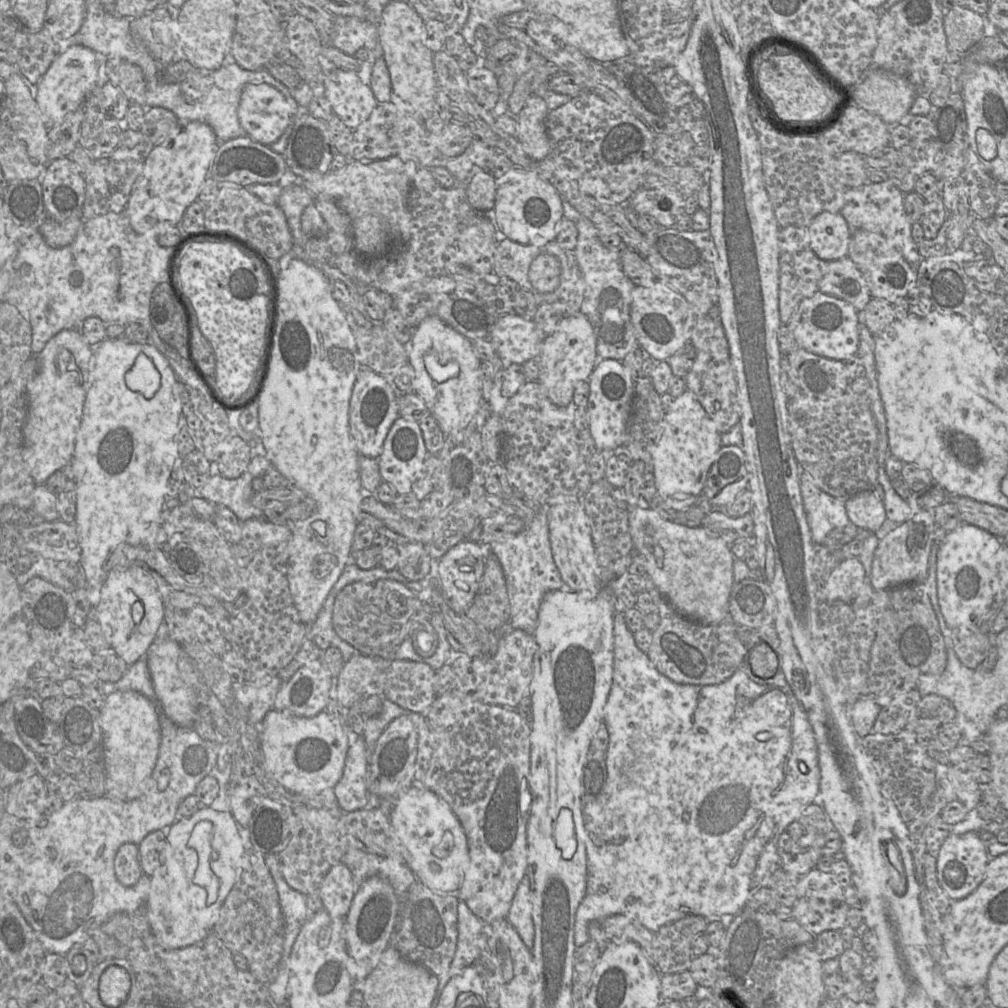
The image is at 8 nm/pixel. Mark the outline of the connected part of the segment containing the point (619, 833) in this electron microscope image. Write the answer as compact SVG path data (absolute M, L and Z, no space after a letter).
M622 613L614 616L614 663L613 681L605 706L605 721L610 734L606 753L608 777L604 792L597 802L586 802L584 821L587 848L587 885L579 904L574 923L576 948L586 943L589 923L614 914L626 914L636 918L649 930L689 915L703 916L708 920L728 920L741 912L749 898L761 887L766 874L781 868L778 862L778 840L789 824L798 821L801 812L818 801L821 772L816 740L807 714L794 695L784 672L779 671L765 683L753 680L752 670L746 661L726 681L716 685L688 685L670 680L661 674L648 655L635 644L634 634L629 631Z

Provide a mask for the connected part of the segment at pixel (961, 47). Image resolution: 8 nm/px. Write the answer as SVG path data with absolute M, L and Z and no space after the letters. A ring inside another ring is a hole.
M964 6L945 10L944 31L949 51L966 54L984 35L997 35L998 29L987 25L984 15Z

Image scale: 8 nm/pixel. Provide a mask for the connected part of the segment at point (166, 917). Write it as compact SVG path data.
M205 806L189 817L177 819L170 826L166 837L165 858L150 876L151 885L145 901L152 932L164 948L177 949L201 944L213 931L220 908L241 870L243 855L244 847L237 823L230 812Z

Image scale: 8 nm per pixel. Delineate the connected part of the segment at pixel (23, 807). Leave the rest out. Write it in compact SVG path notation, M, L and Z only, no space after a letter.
M39 774L21 780L7 789L6 813L23 819L40 817L46 808L47 795Z

